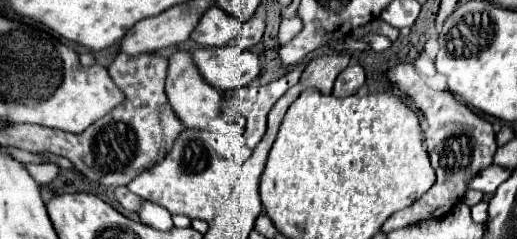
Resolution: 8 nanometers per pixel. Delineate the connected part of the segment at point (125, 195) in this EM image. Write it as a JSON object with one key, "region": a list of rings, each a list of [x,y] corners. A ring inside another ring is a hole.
{"region":[[[118,187],[116,189],[116,199],[130,213],[136,213],[140,209],[140,203],[142,203],[142,199],[138,195],[134,195],[132,191],[128,191],[126,187]]]}

